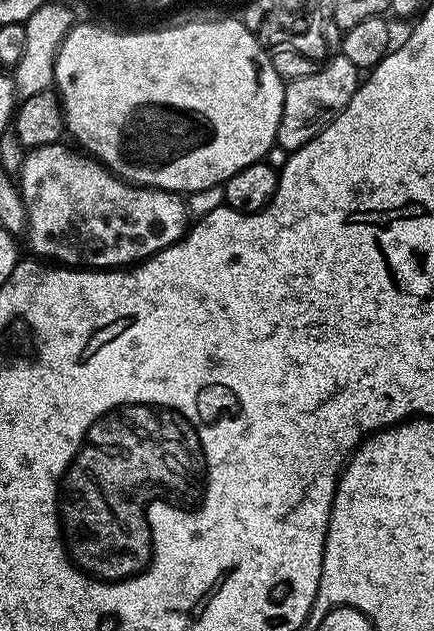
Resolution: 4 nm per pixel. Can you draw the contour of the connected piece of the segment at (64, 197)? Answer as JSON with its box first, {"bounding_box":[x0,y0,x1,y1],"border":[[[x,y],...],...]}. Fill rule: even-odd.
{"bounding_box":[19,144,191,268],"border":[[[65,144],[34,146],[22,162],[19,187],[26,206],[27,224],[23,238],[29,241],[38,259],[70,268],[88,267],[92,262],[110,262],[115,268],[115,260],[127,260],[127,268],[132,268],[185,237],[191,215],[182,195],[126,182],[96,158],[73,150],[68,150]]]}

